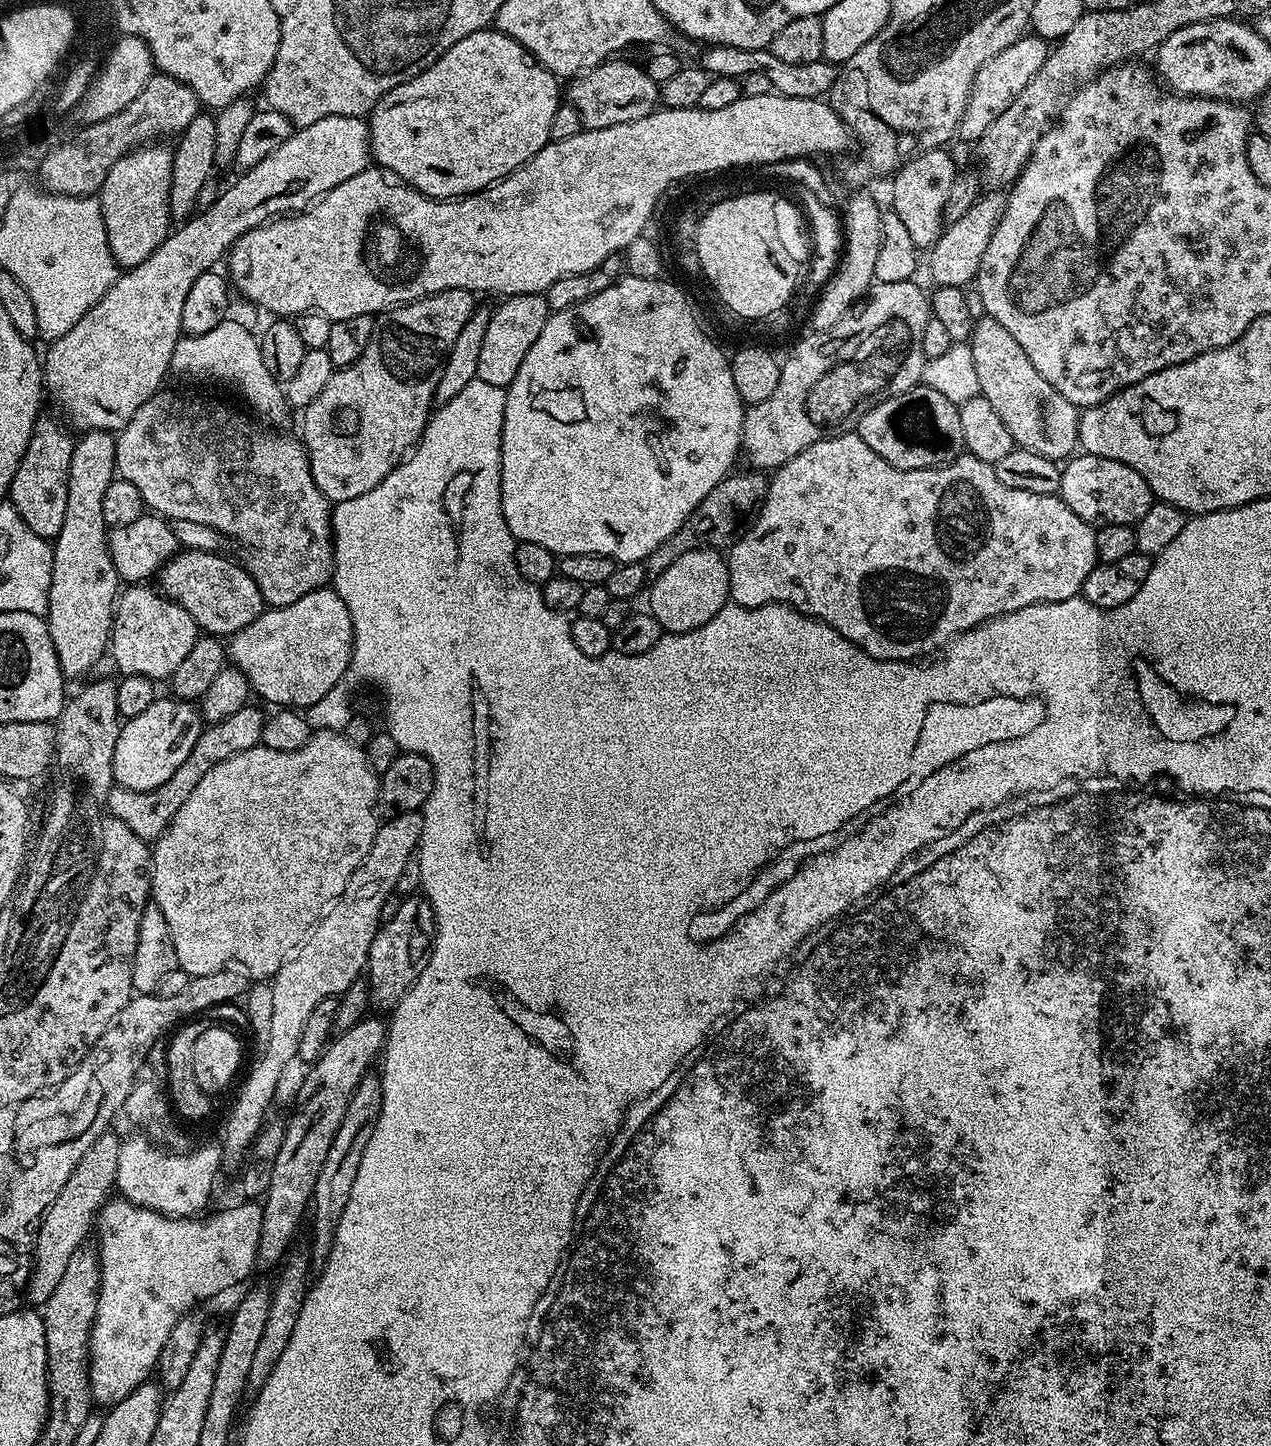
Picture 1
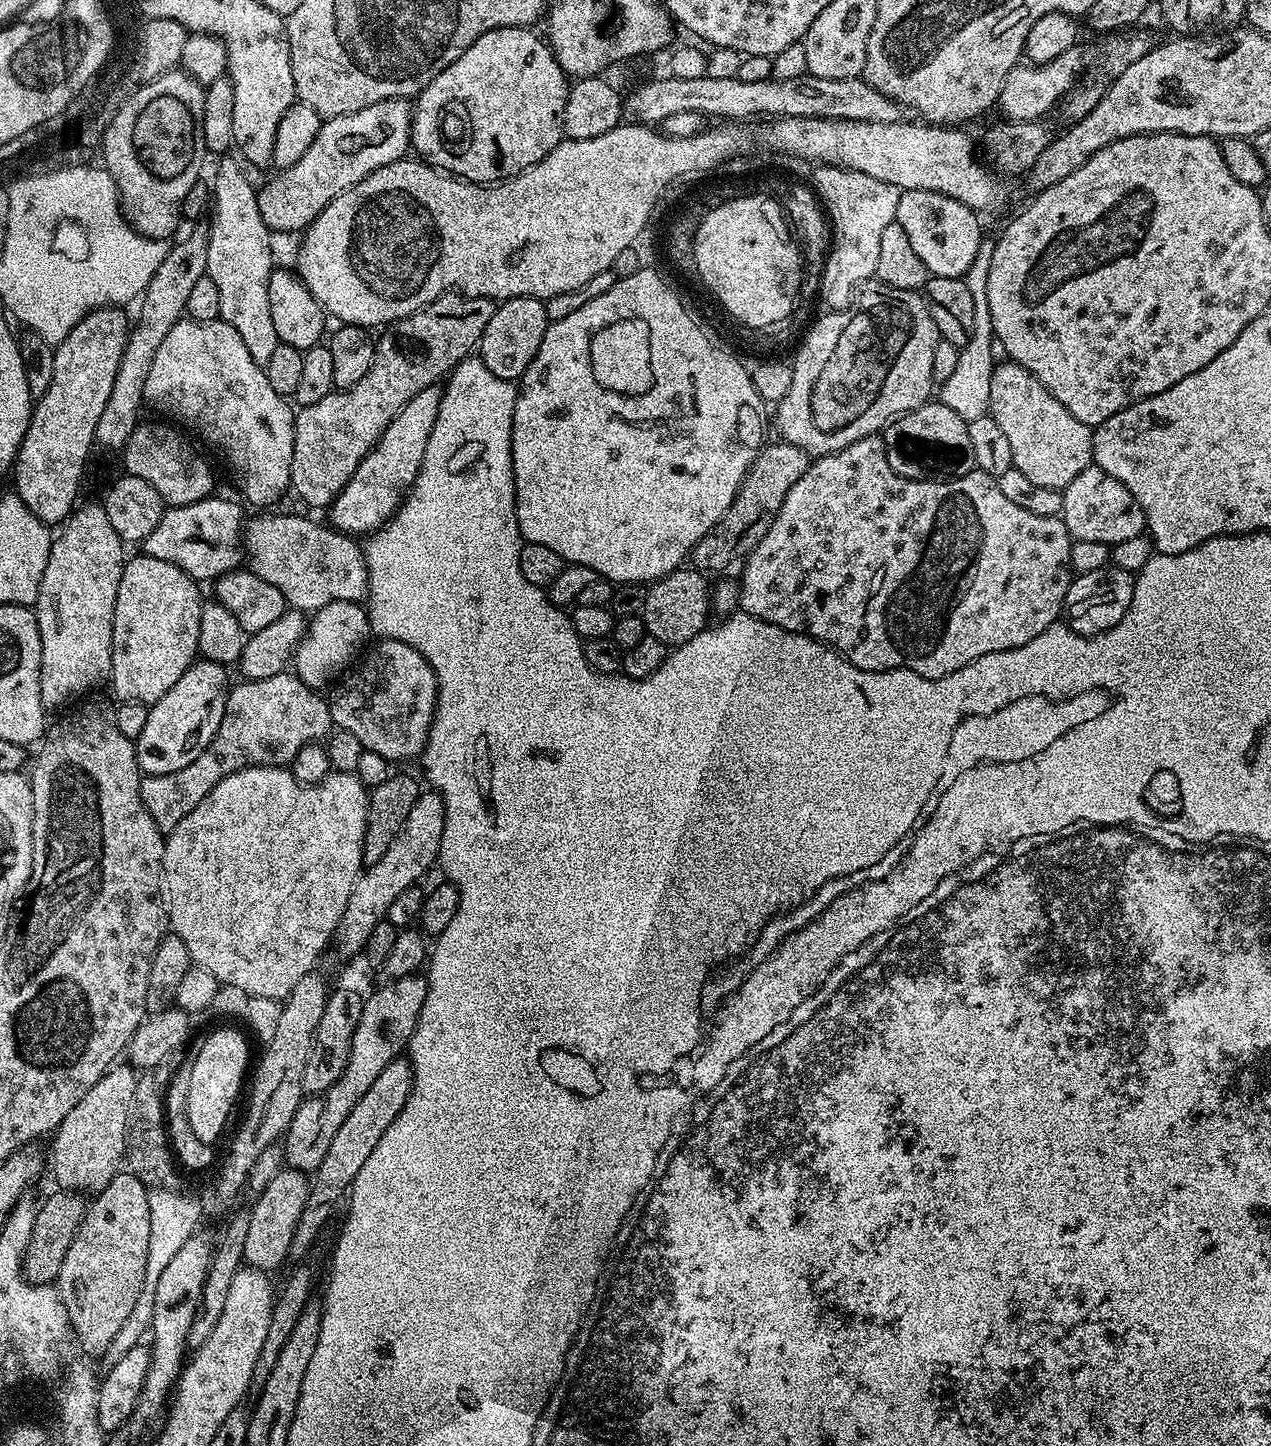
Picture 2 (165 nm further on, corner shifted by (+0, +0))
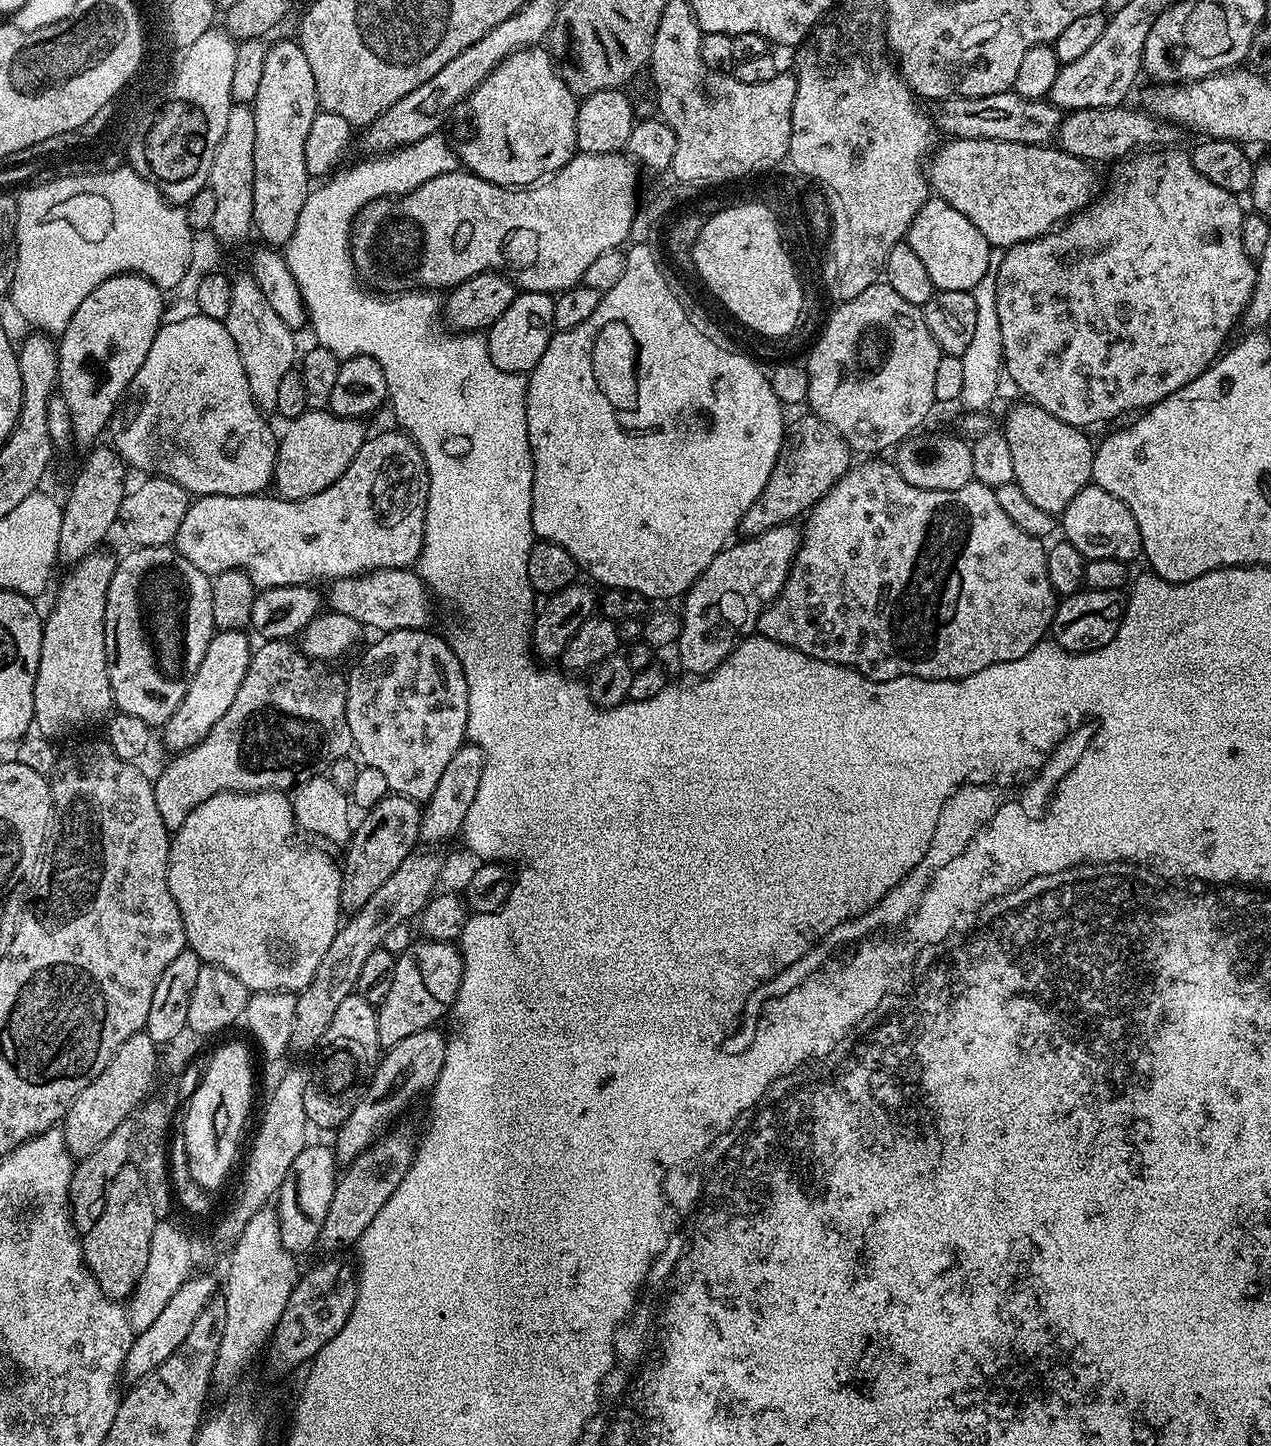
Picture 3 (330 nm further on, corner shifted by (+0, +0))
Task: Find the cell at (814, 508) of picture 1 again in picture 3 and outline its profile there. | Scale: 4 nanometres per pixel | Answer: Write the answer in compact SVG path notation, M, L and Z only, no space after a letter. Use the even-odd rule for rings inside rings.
M884 458L861 460L864 460L861 464L860 461L853 463L841 480L807 513L805 520L808 521L802 527L792 569L776 599L760 612L756 632L810 658L852 668L871 680L893 680L903 676L917 676L923 680L961 680L963 676L986 670L986 666L1014 662L1014 658L1030 654L1030 650L1049 635L1058 603L1054 586L1050 586L1050 573L1046 570L1048 549L1045 541L1026 534L1026 530L1016 526L1002 506L998 506L996 490L990 486L973 482L958 490L922 490L918 486L910 486L895 463L888 461L887 464Z

